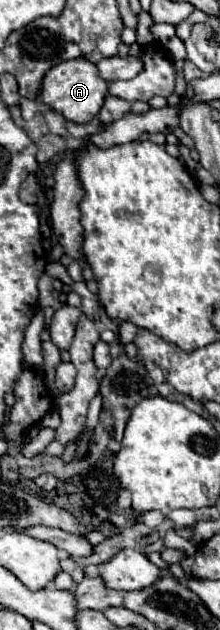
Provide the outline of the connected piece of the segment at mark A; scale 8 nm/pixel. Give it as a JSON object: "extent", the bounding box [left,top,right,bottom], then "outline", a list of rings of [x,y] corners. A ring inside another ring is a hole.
{"extent":[40,58,108,124],"outline":[[[74,58],[74,60],[60,62],[58,66],[46,72],[40,84],[40,102],[50,106],[54,112],[62,114],[68,122],[86,124],[100,112],[102,102],[106,98],[106,90],[108,90],[108,82],[98,76],[96,64],[84,58]]]}

